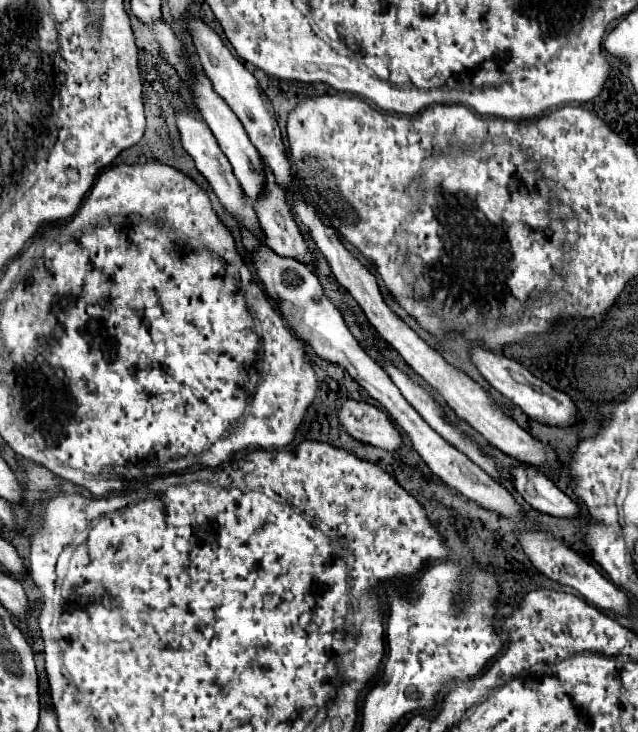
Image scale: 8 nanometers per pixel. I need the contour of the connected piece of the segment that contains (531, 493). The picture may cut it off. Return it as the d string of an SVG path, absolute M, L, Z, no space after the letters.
M517 467L517 469L511 469L509 475L517 491L533 509L553 517L565 517L565 519L581 517L579 503L567 497L561 489L557 489L555 483L549 477L545 477L539 469Z

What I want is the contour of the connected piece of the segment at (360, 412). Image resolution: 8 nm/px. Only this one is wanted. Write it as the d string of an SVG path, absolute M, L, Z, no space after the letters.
M347 399L339 407L337 417L345 431L357 441L381 447L385 451L395 451L401 445L401 435L397 427L391 423L385 411L371 403Z

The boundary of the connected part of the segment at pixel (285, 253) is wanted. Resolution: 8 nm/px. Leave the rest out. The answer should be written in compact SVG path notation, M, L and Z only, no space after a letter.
M265 167L265 173L267 173L267 191L255 203L261 227L267 235L265 245L269 245L281 257L293 257L293 259L305 263L307 267L315 267L317 257L307 247L307 243L291 215L283 189L277 187L269 167Z

